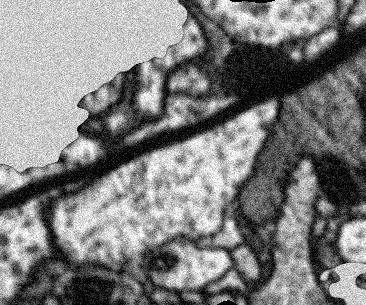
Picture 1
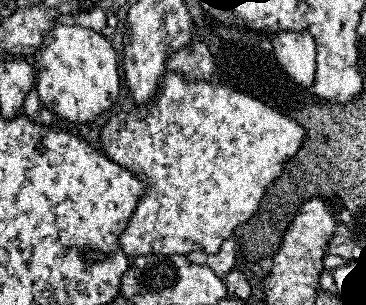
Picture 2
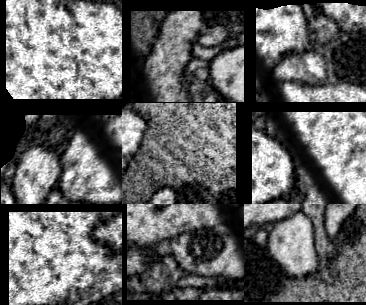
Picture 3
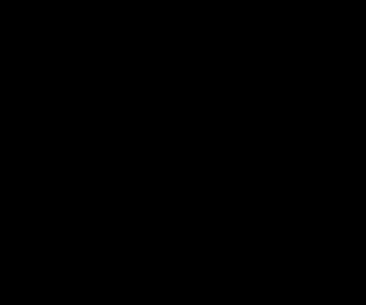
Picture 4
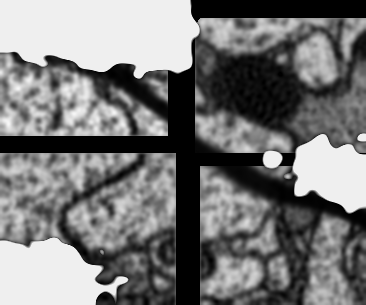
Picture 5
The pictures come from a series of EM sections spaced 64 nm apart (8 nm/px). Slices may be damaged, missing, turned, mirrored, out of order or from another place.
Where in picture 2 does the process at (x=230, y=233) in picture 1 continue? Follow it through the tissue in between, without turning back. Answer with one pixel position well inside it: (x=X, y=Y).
(x=223, y=264)

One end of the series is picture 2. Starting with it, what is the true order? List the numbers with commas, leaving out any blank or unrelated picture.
2, 3, 5, 1

